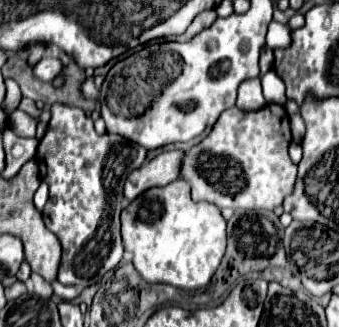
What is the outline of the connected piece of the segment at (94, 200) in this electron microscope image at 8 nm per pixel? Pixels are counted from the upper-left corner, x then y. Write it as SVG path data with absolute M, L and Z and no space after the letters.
M55 104L51 122L37 146L37 164L41 178L49 184L49 200L43 208L45 226L61 242L61 262L57 280L71 286L91 286L105 272L115 268L123 256L119 214L123 210L125 178L139 168L147 150L131 142L131 154L125 150L125 138L116 134L97 134L91 116L81 108Z

